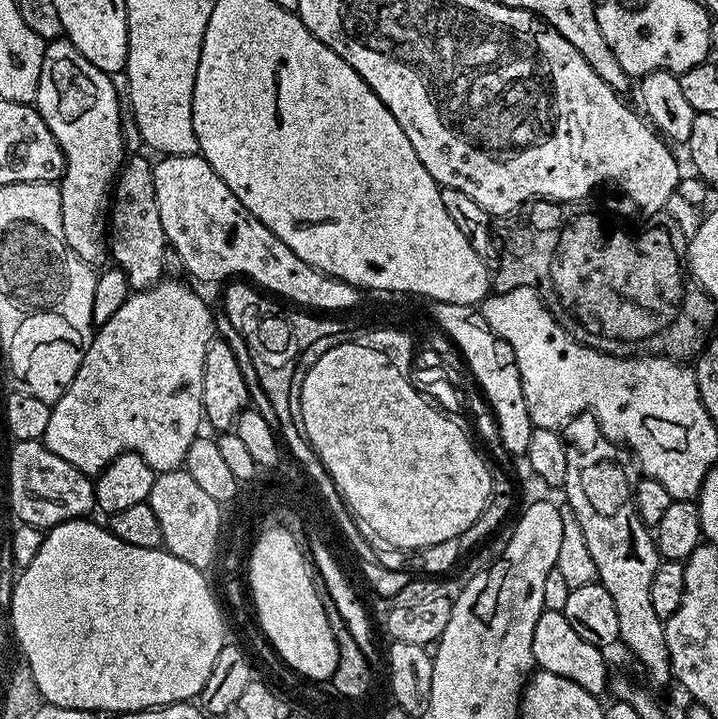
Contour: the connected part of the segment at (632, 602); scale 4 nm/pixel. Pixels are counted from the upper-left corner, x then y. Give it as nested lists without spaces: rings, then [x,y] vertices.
[[[581,412],[574,423],[563,425],[562,436],[568,454],[568,472],[562,492],[568,495],[566,503],[574,510],[578,526],[582,526],[582,538],[586,538],[590,558],[594,558],[598,583],[610,590],[610,598],[614,598],[619,643],[632,651],[650,683],[664,684],[673,679],[670,654],[666,650],[664,621],[654,614],[654,605],[650,602],[651,583],[660,569],[662,557],[653,533],[636,513],[634,480],[628,477],[625,453],[616,441],[604,437],[591,412]]]

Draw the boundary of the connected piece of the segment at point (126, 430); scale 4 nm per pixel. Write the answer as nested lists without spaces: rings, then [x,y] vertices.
[[[161,278],[158,283],[152,284],[148,288],[133,291],[128,300],[124,301],[122,306],[115,311],[114,316],[95,329],[90,346],[82,358],[82,366],[78,366],[78,374],[74,374],[74,382],[70,382],[66,394],[62,394],[62,398],[58,398],[58,402],[52,405],[50,422],[46,425],[43,444],[54,454],[58,454],[58,458],[66,458],[66,462],[70,462],[70,466],[82,470],[90,478],[99,476],[104,469],[110,466],[110,462],[114,462],[114,458],[118,458],[124,452],[137,452],[157,474],[177,471],[184,463],[186,450],[190,450],[190,442],[194,442],[194,438],[201,435],[200,424],[202,425],[204,420],[202,374],[206,362],[206,346],[214,339],[212,312],[208,309],[207,302],[194,289],[187,288],[180,280],[168,279]]]

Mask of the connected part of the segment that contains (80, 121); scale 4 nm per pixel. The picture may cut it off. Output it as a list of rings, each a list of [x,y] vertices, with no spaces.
[[[67,38],[53,40],[45,47],[44,57],[42,58],[42,74],[40,75],[38,111],[40,117],[46,122],[48,129],[54,134],[58,144],[62,146],[62,154],[64,155],[64,175],[58,181],[60,201],[62,202],[62,230],[66,234],[66,242],[70,246],[70,250],[74,250],[74,254],[78,254],[78,258],[82,258],[82,262],[93,266],[99,266],[99,264],[104,263],[104,265],[107,265],[110,260],[110,205],[112,203],[112,190],[126,159],[126,151],[124,152],[124,128],[120,125],[119,99],[121,100],[121,97],[118,95],[116,87],[112,85],[112,76],[107,72],[98,70],[98,66],[94,66],[94,62],[82,58],[80,51]]]

